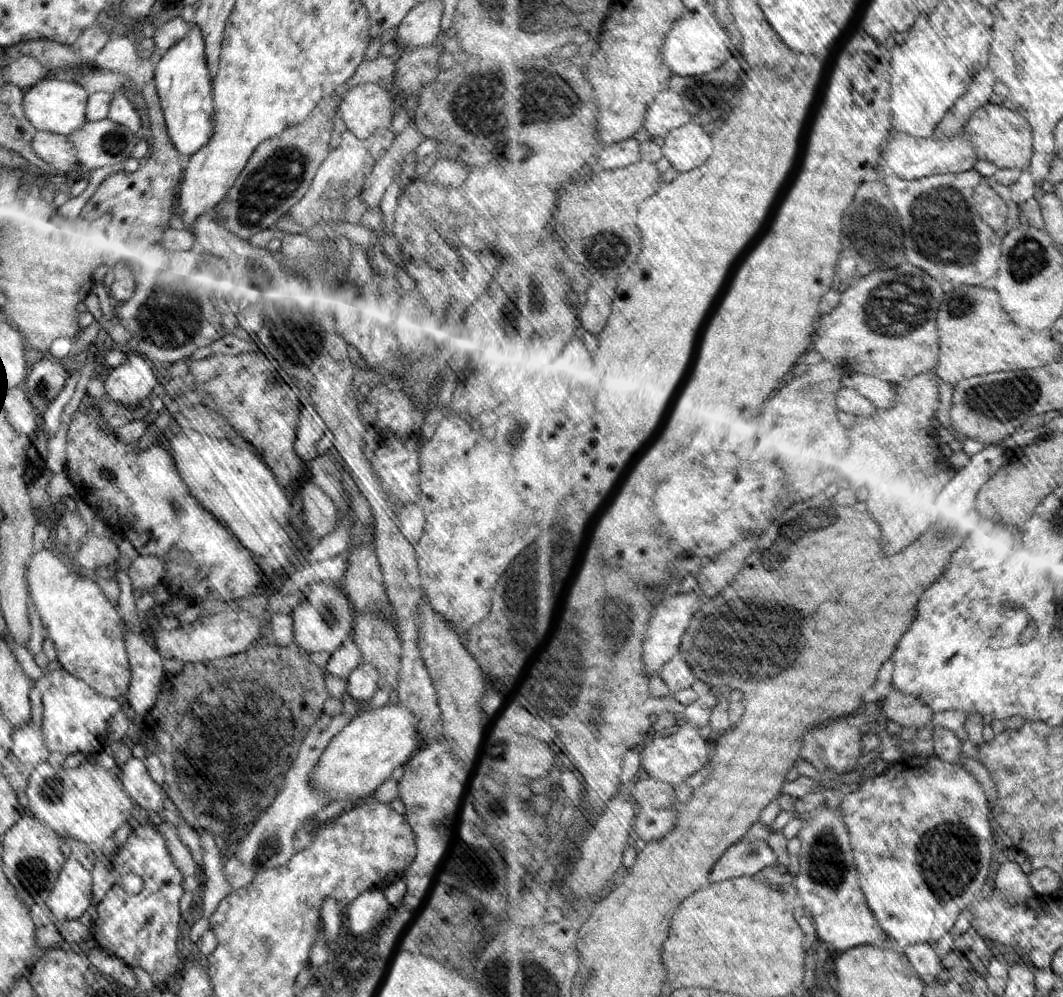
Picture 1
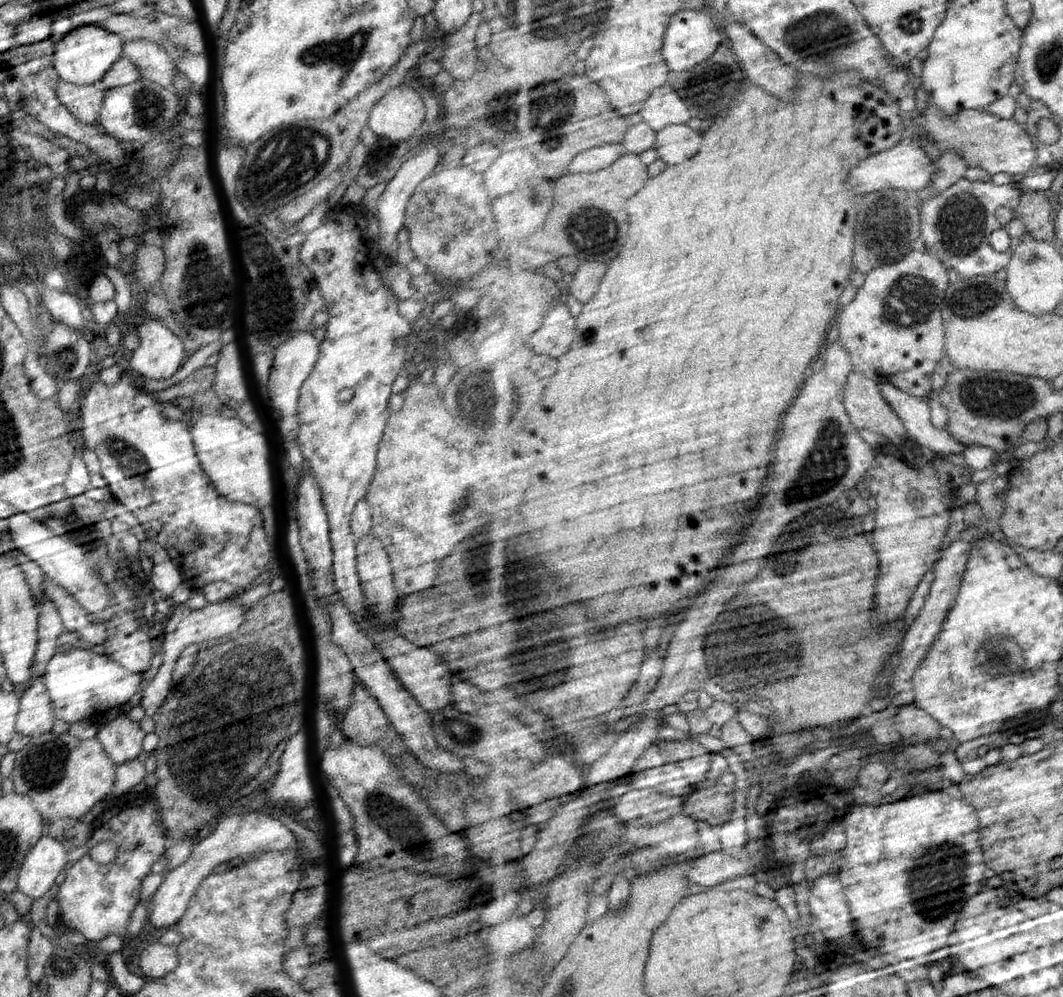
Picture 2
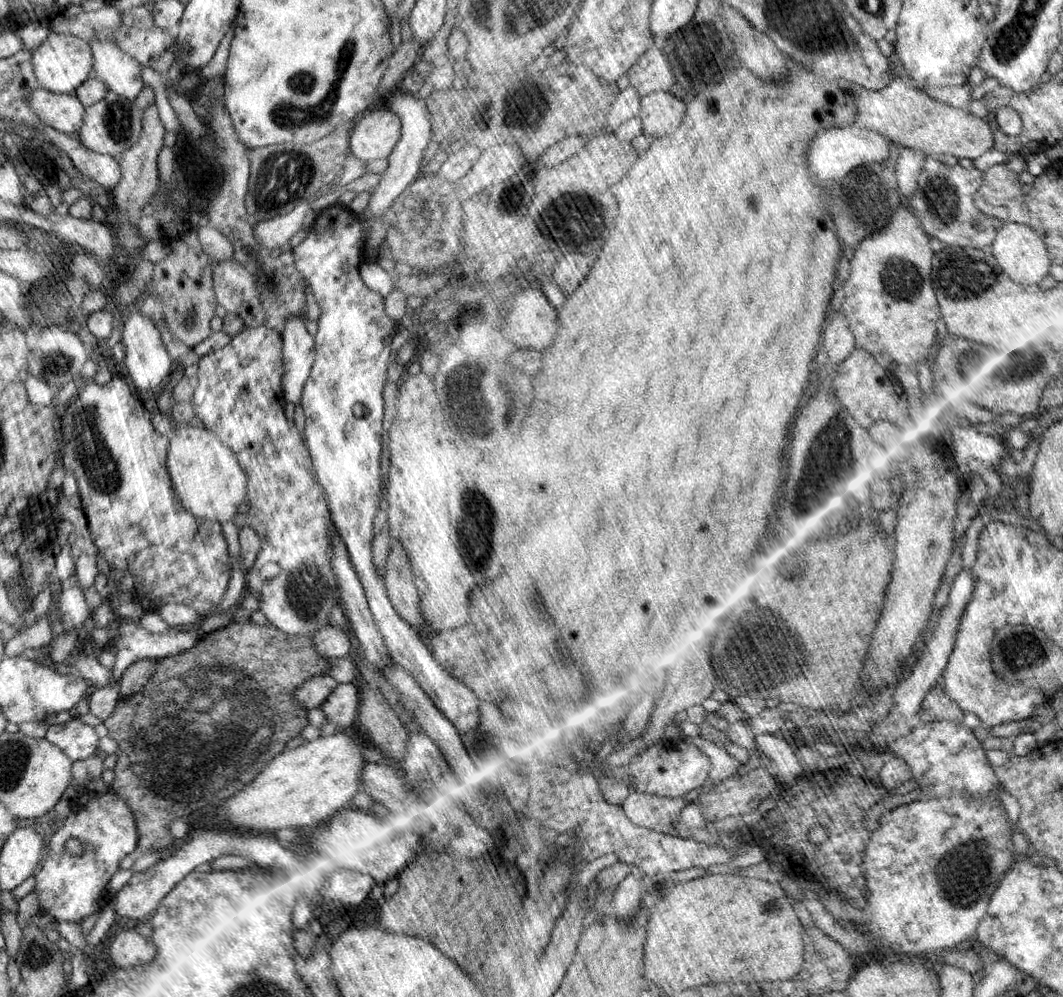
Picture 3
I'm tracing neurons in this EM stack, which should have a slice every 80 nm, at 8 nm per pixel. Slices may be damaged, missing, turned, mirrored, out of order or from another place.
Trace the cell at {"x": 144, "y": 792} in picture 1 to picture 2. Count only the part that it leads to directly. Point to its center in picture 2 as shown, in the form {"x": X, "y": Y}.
{"x": 122, "y": 738}

